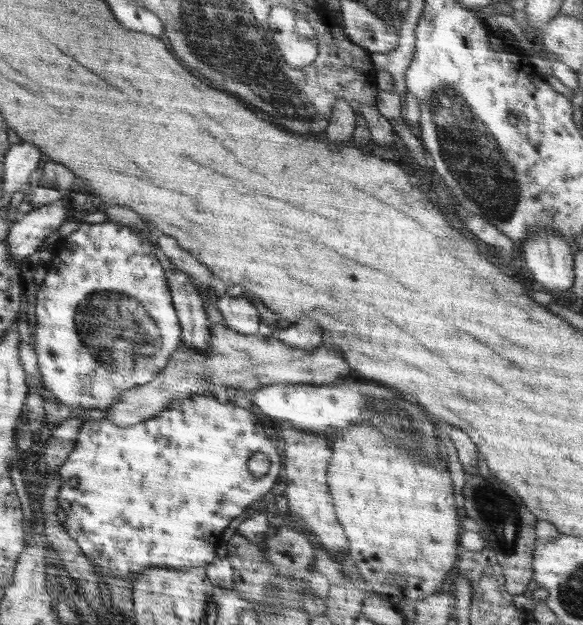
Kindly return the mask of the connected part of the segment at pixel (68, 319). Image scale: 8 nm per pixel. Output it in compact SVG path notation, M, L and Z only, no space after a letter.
M105 221L103 224L87 224L81 222L79 228L71 235L61 237L52 247L54 253L47 263L47 273L43 283L39 286L36 294L36 324L34 349L38 360L38 372L43 382L43 388L51 391L54 397L63 404L74 408L99 408L105 410L112 407L127 389L143 386L154 380L155 375L166 368L168 361L181 346L181 322L177 320L177 308L173 303L173 295L170 293L169 282L165 280L165 272L161 264L157 262L153 254L153 244L145 240L137 230L125 227L119 223Z

